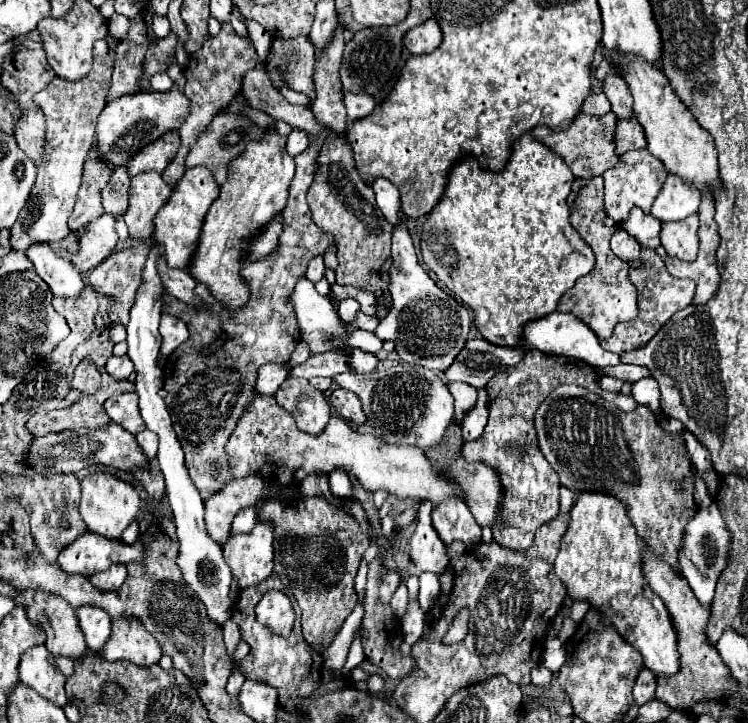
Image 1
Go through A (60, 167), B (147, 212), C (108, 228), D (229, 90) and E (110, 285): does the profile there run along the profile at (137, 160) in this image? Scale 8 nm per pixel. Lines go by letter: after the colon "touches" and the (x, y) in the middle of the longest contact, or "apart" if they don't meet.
A: apart
B: touches (144, 171)
C: apart
D: touches (175, 152)
E: apart

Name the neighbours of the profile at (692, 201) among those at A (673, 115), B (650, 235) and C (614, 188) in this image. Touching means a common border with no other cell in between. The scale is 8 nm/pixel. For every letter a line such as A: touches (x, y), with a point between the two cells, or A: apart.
A: touches (685, 179)
B: touches (654, 217)
C: touches (658, 192)

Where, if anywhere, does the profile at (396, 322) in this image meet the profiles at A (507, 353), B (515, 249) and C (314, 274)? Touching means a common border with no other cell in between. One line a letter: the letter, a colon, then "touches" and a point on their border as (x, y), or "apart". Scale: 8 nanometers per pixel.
A: touches (457, 354)
B: touches (465, 307)
C: apart

